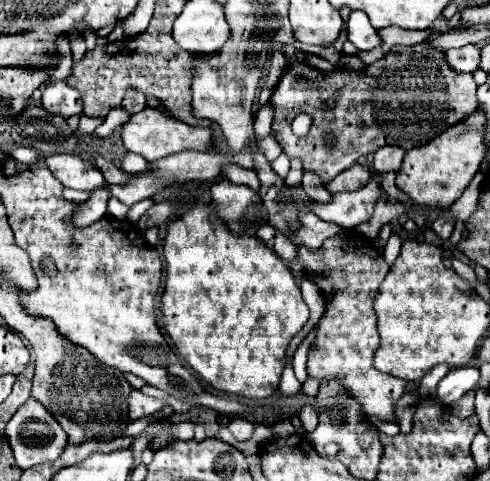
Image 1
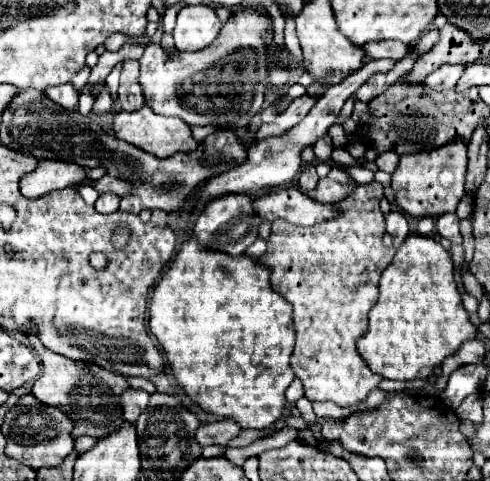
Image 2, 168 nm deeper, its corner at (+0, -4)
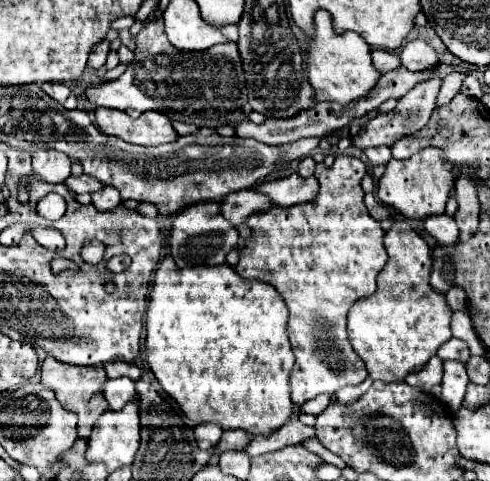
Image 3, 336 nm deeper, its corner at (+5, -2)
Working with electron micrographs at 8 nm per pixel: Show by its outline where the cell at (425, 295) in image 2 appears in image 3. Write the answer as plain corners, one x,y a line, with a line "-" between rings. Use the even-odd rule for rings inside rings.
393,222
385,234
389,260
377,276
377,292
359,300
349,312
349,342
373,380
397,382
421,370
437,348
451,338
451,308
445,294
429,284
433,254
429,244
405,222

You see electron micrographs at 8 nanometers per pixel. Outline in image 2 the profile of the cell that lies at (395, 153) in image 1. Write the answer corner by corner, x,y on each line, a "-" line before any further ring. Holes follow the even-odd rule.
382,152
382,154
376,156
376,164
378,164
378,168
384,170
384,172
388,172
388,174
392,174
392,172
396,170
398,160
400,160
400,156
398,156
396,152

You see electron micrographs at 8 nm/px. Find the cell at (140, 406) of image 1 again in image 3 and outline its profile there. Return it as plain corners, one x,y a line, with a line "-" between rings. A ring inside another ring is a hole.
115,378
107,380
103,388
103,396
109,402
111,410
121,410
125,404
137,400
137,390
135,382
131,378

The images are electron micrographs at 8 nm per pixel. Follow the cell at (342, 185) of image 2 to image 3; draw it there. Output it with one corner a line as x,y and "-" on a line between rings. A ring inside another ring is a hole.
291,174
287,178
279,178
279,180
269,180
257,186
261,192
267,192
267,196
271,196
271,200
275,200
277,206
291,206
291,204
301,204
301,202
309,202
315,200
315,196
319,194
319,182
315,176
311,178
301,178
299,174

